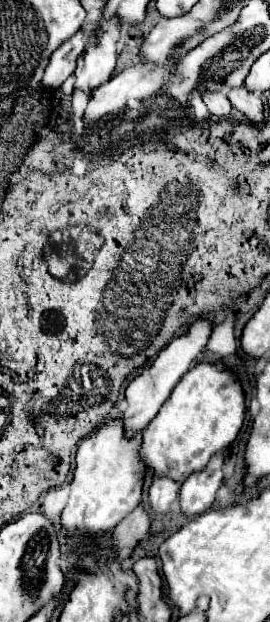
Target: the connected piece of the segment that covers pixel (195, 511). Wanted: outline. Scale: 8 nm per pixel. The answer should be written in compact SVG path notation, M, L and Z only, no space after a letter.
M218 452L210 458L204 470L190 474L182 482L178 496L182 514L198 516L212 506L214 494L222 484L222 464L224 464L224 454Z

